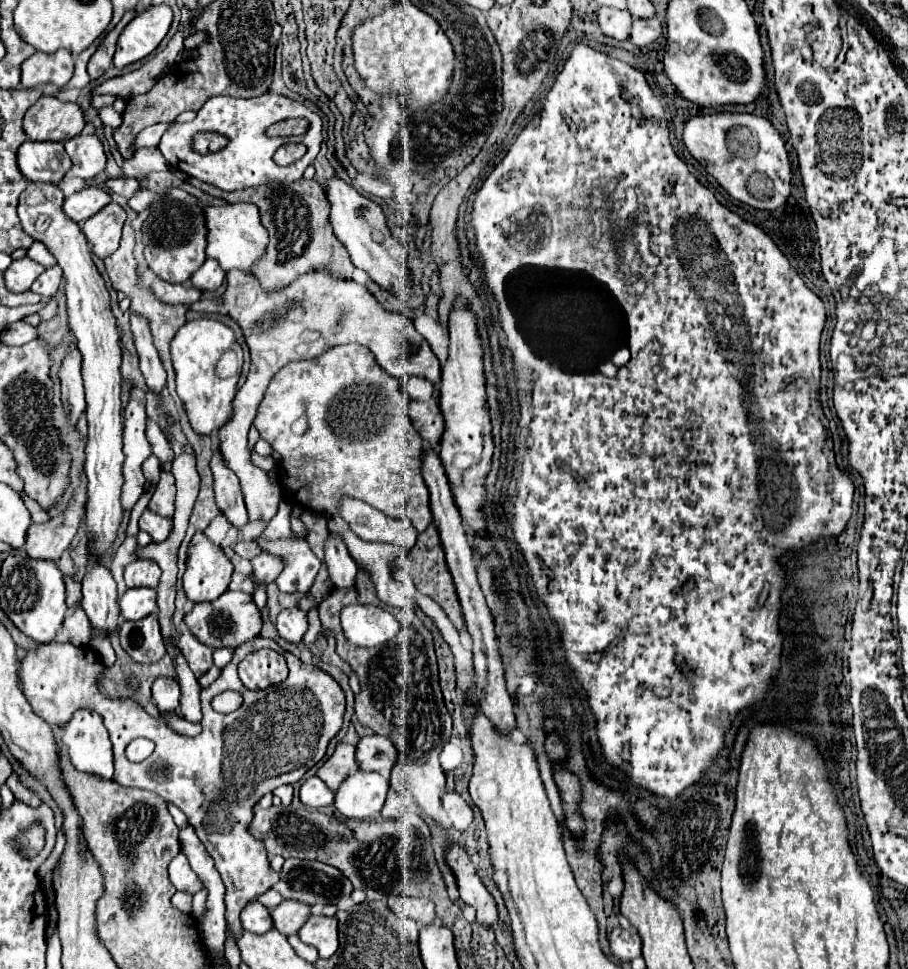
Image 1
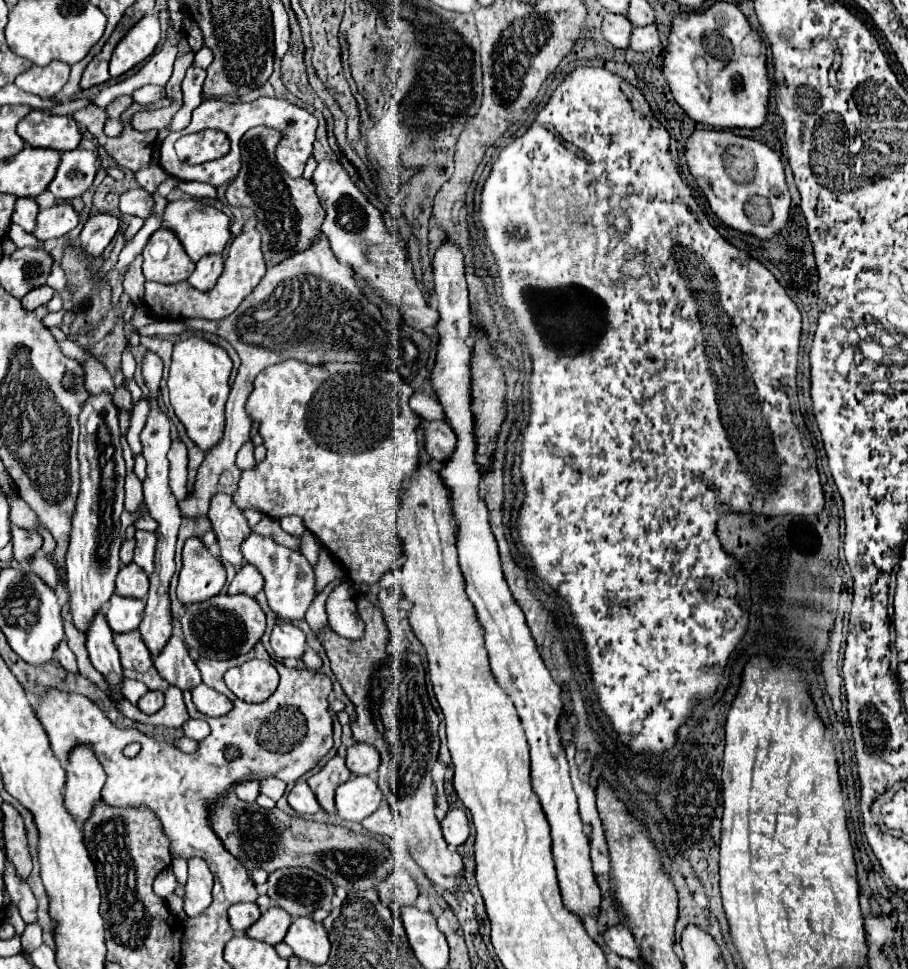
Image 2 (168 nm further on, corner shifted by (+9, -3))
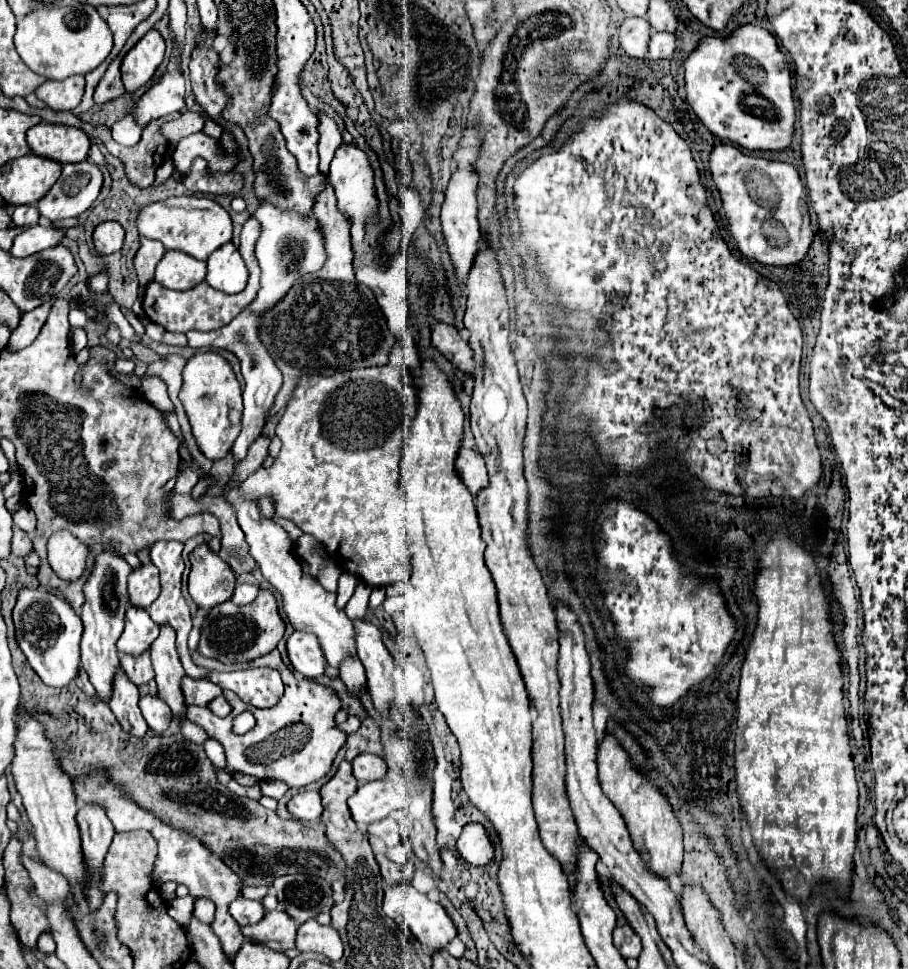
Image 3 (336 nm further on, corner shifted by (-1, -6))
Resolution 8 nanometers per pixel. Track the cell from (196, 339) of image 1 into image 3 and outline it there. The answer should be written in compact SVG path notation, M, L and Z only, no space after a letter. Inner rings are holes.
M211 351L193 355L183 369L183 387L179 399L189 417L201 453L213 461L223 459L241 431L241 415L243 415L241 385L235 379L229 361L219 353Z

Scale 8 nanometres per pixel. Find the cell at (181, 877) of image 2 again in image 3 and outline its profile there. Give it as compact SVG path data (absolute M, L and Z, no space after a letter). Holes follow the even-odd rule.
M183 897L183 899L173 899L173 901L167 905L167 913L169 913L179 925L183 925L183 927L187 927L187 925L191 923L191 919L193 919L193 911L187 909L187 905L183 905L185 901L191 901L191 897L189 897L189 899L187 899L187 897Z

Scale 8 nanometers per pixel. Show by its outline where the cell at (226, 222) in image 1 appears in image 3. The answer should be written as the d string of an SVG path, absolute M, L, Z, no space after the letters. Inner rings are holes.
M169 197L145 205L137 215L139 235L157 239L165 249L183 251L199 261L207 261L213 251L223 247L233 237L233 221L229 213L215 201L205 197Z

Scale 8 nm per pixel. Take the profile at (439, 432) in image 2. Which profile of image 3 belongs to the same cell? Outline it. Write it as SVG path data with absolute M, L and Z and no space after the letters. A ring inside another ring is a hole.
M461 447L457 461L455 461L455 469L459 477L463 479L463 483L469 487L471 495L477 495L487 485L485 459L475 449Z

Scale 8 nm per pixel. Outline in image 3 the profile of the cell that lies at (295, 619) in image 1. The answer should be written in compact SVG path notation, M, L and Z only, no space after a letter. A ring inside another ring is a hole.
M293 631L291 637L287 639L287 653L289 653L291 665L301 675L305 675L309 679L323 675L327 661L325 661L325 655L323 655L315 635Z

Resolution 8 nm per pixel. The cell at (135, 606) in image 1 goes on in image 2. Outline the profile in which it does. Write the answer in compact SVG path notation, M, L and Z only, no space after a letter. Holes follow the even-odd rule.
M115 594L109 600L105 620L107 620L109 628L115 634L133 632L133 630L139 628L141 620L143 620L143 610L145 610L145 602L143 600L129 600L125 596L117 596Z

